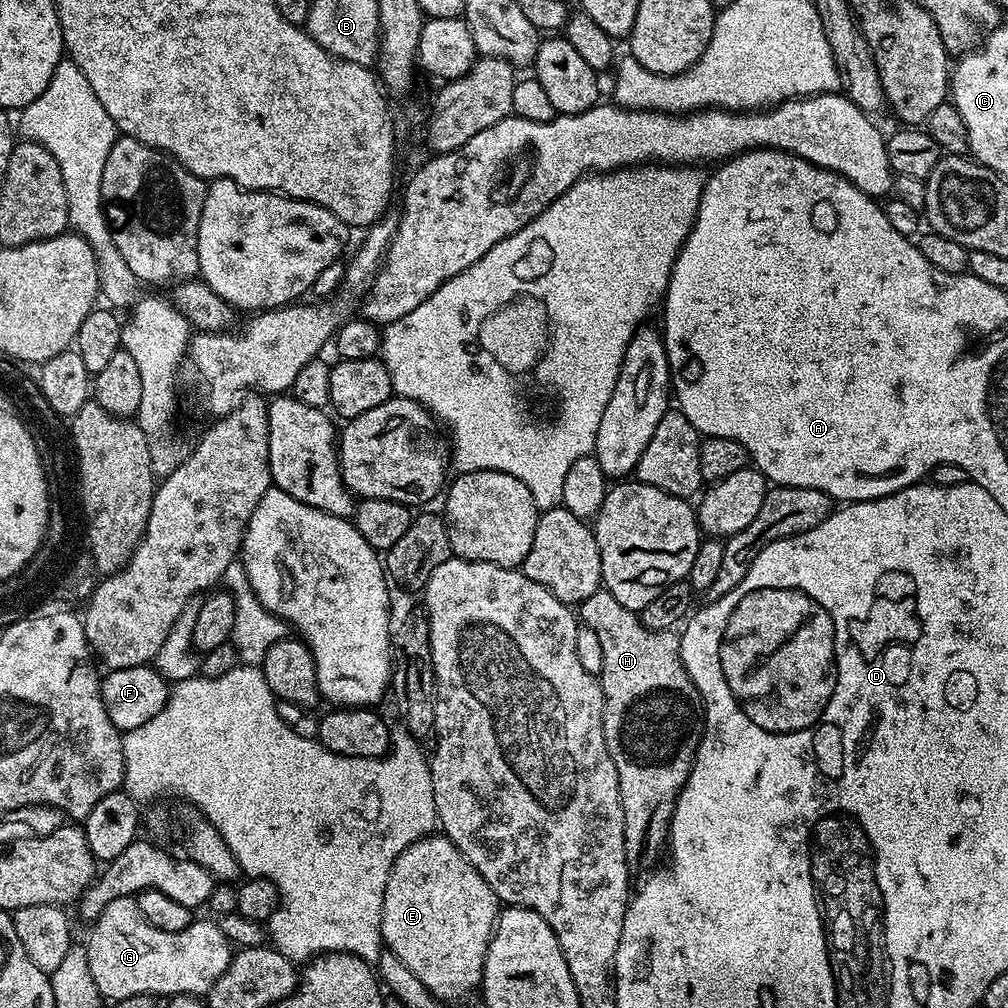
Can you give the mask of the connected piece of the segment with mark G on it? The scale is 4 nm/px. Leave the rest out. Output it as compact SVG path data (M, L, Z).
M130 896L115 898L96 920L91 921L90 928L92 933L86 939L90 974L94 978L94 986L98 986L101 996L108 1002L117 1002L134 995L152 995L157 998L180 995L203 997L210 986L214 986L214 982L222 978L234 955L233 945L223 936L216 922L196 918L181 932L158 930L150 926L150 922L146 922L142 910L138 910L135 899Z

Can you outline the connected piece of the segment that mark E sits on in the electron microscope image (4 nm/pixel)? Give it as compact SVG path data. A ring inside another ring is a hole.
M429 834L406 846L390 870L382 902L382 944L413 972L414 977L437 1000L460 1000L481 987L490 938L501 911L500 899L494 890L490 890L486 878L470 866L454 842L443 834Z

